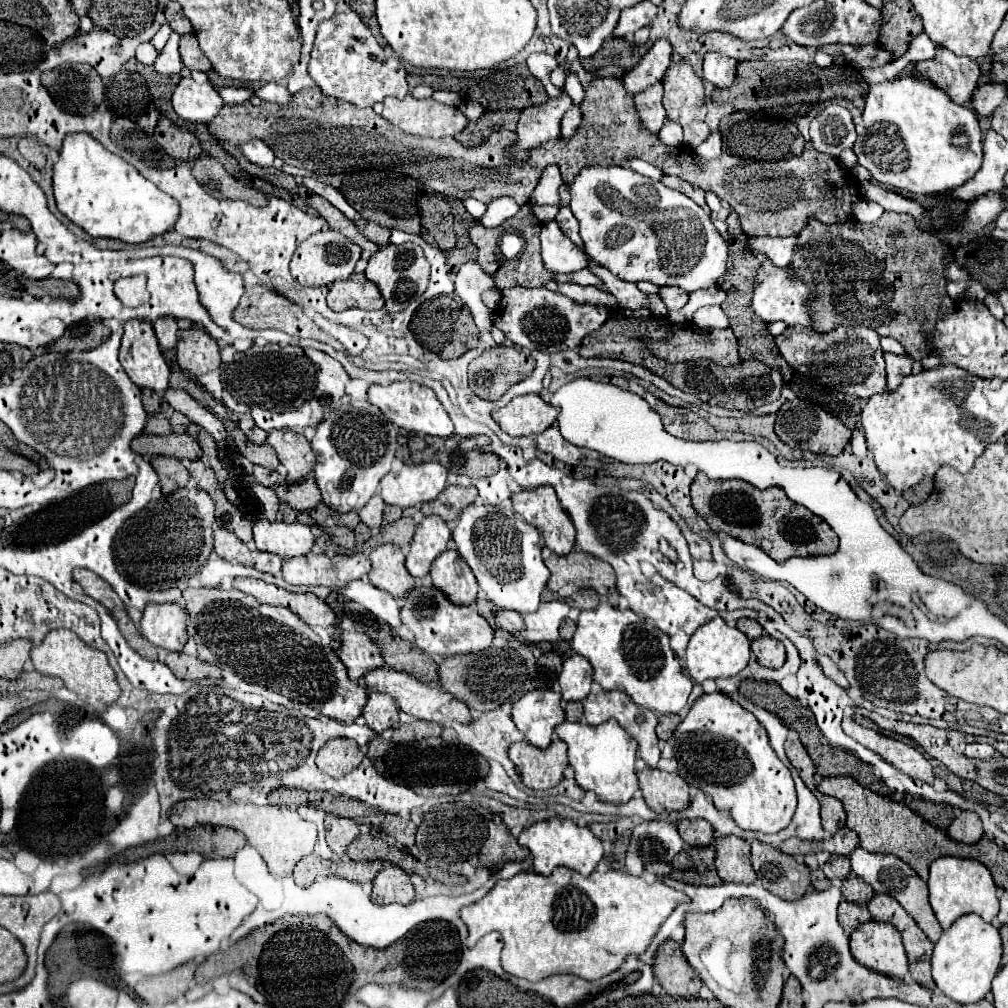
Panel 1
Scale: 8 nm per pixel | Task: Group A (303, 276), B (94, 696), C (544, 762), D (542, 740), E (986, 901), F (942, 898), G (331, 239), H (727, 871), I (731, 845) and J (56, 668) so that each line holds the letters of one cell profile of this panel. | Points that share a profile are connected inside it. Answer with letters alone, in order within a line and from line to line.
A G
B J
C
D
E F
H I

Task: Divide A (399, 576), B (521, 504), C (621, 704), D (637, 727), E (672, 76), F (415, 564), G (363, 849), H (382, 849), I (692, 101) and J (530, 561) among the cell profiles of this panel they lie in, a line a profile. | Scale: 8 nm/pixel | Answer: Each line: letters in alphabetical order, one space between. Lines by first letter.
A
B
C D
E I
F
G H
J

